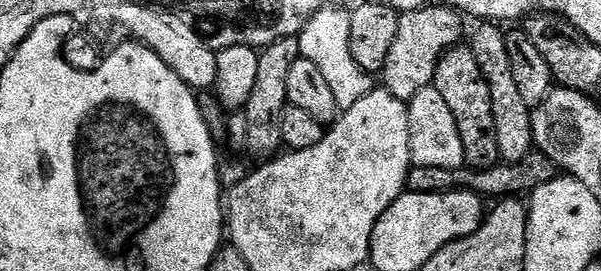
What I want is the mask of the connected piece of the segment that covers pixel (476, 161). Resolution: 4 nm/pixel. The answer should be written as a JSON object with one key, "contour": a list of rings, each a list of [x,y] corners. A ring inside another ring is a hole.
{"contour":[[[461,43],[454,49],[449,49],[440,60],[436,72],[435,88],[450,103],[457,121],[460,123],[460,134],[464,137],[464,156],[467,164],[473,170],[489,169],[501,160],[499,149],[495,145],[493,130],[493,114],[491,101],[491,87],[481,58],[474,48]]]}

